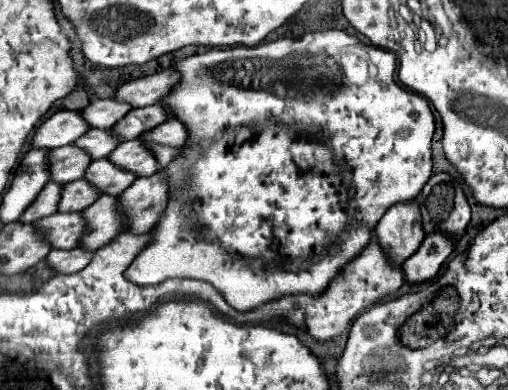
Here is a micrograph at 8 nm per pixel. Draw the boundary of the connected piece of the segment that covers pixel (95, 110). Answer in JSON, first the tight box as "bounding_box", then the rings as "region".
{"bounding_box":[84,98,130,128],"region":[[[116,98],[96,100],[88,108],[84,108],[84,118],[88,118],[94,128],[114,128],[116,122],[122,120],[130,110],[130,104],[118,102]]]}

